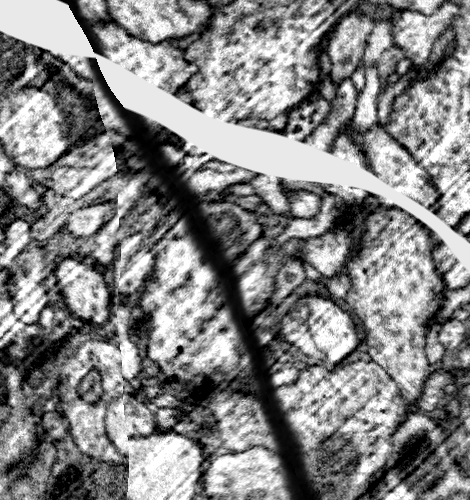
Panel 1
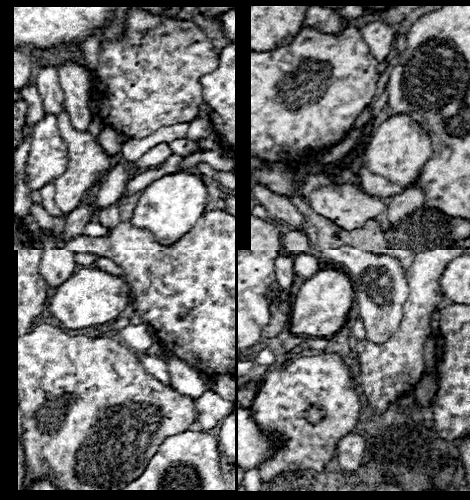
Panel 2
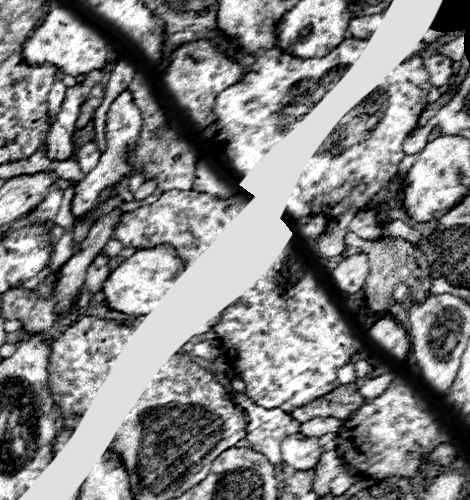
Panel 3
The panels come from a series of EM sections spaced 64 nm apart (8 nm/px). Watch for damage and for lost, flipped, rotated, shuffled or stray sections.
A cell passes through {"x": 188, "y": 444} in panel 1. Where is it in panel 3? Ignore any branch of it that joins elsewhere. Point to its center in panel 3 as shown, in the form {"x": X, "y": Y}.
{"x": 299, "y": 452}

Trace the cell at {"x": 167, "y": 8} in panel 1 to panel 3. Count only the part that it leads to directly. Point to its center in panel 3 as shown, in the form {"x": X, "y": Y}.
{"x": 318, "y": 23}

